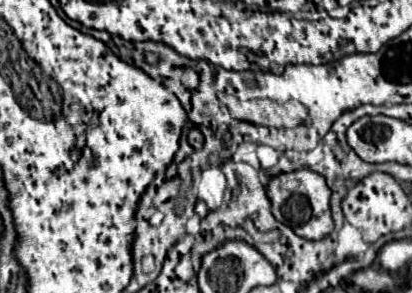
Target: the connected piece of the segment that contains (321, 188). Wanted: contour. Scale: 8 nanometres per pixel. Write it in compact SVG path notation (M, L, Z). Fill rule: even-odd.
M300 168L294 172L282 172L268 178L266 194L272 202L272 214L278 222L290 226L298 236L308 240L320 240L334 228L330 216L330 188L324 176L312 172L310 168Z

